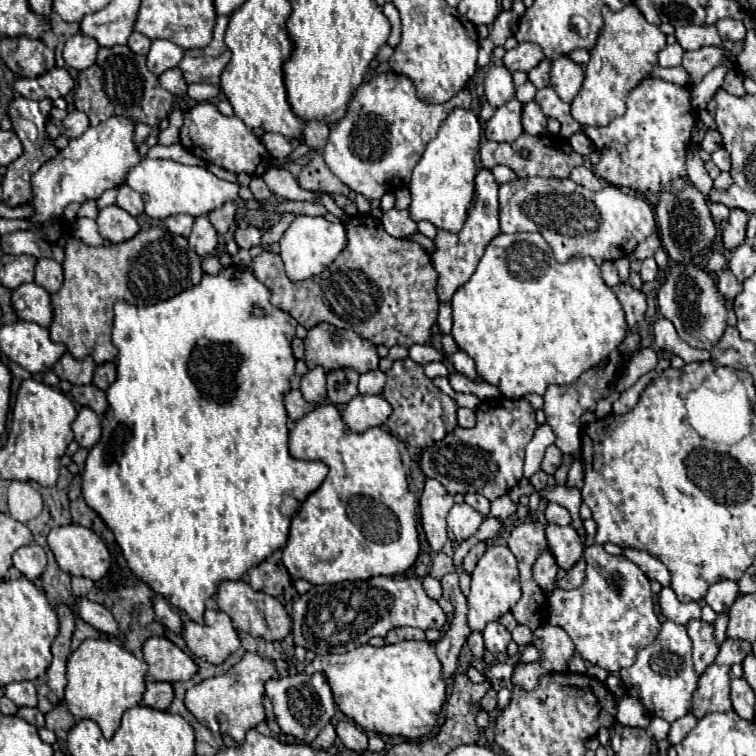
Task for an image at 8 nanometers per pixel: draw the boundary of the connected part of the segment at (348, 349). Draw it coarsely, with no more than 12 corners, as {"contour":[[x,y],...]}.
{"contour":[[329,323],[307,331],[305,363],[379,367],[375,345]]}

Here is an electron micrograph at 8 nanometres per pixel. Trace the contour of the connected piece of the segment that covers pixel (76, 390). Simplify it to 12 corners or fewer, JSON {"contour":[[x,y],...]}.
{"contour":[[75,385],[71,395],[81,407],[99,417],[107,399],[95,385]]}

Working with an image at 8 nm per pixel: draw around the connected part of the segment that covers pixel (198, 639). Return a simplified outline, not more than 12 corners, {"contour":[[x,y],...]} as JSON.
{"contour":[[205,611],[205,623],[183,623],[193,655],[213,665],[239,649],[223,611]]}

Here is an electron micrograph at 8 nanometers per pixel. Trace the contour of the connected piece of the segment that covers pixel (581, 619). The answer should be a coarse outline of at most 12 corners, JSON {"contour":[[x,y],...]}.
{"contour":[[585,549],[585,581],[549,595],[549,623],[607,671],[661,629],[627,557]]}

